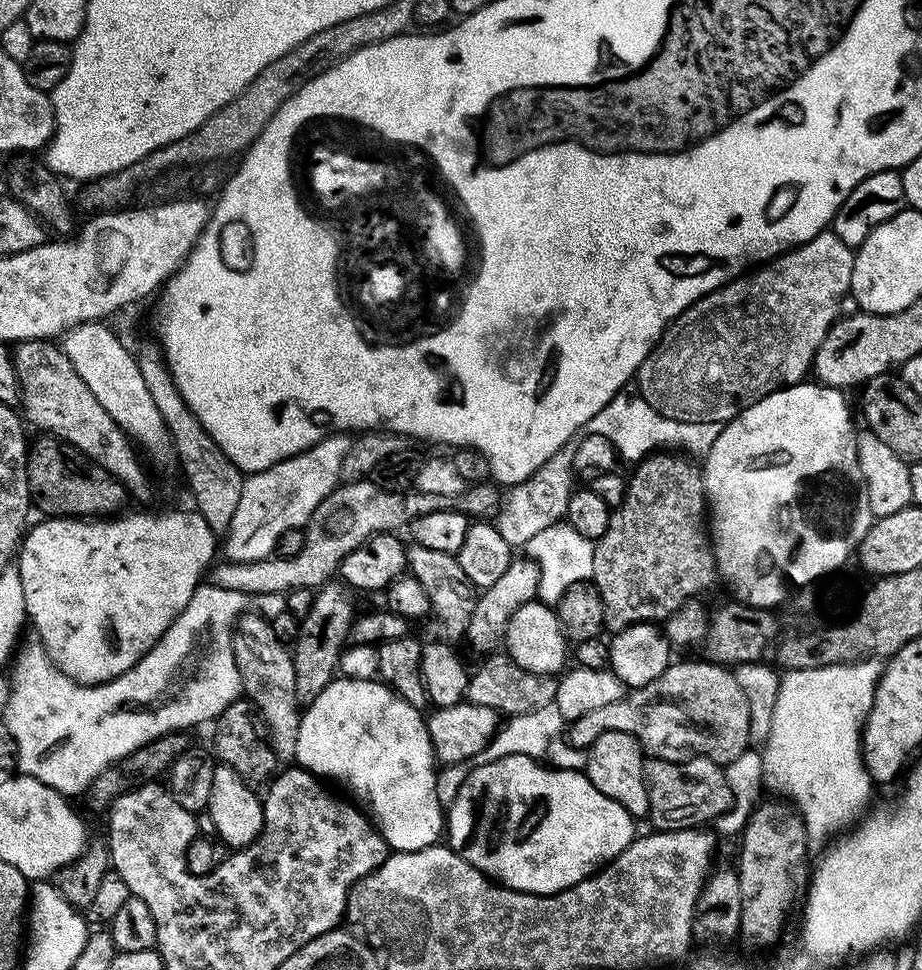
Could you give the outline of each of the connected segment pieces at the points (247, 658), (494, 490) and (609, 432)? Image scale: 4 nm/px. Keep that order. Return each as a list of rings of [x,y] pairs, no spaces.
[[[252,611],[241,615],[232,636],[232,649],[240,665],[242,688],[266,718],[268,729],[272,731],[277,761],[292,762],[296,758],[298,726],[302,715],[302,701],[296,694],[292,654],[289,645],[274,634],[271,619],[265,618],[259,611]]]
[[[371,479],[344,482],[337,486],[322,502],[318,510],[310,514],[304,528],[304,545],[298,554],[277,556],[267,560],[234,564],[216,562],[211,565],[210,582],[216,588],[225,588],[259,598],[266,594],[287,594],[299,588],[319,590],[339,573],[340,563],[358,546],[362,546],[372,536],[392,534],[403,526],[411,525],[413,520],[426,514],[445,512],[451,508],[469,518],[492,518],[500,510],[502,492],[495,483],[481,482],[459,492],[457,496],[446,494],[422,494],[415,490],[407,492],[387,492]]]
[[[636,390],[617,394],[613,400],[606,402],[606,406],[602,406],[602,410],[598,410],[598,414],[594,414],[586,426],[588,432],[602,434],[606,442],[616,449],[617,457],[631,462],[639,462],[661,450],[679,450],[689,457],[703,458],[708,455],[710,446],[718,442],[721,427],[718,422],[674,422],[674,418],[658,414],[658,410],[643,400]]]

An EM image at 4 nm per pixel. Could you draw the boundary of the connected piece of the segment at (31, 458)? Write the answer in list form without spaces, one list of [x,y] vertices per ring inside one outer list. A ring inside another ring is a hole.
[[[40,434],[35,438],[26,462],[28,498],[35,511],[37,508],[48,518],[108,518],[123,509],[126,493],[118,478],[56,436]]]

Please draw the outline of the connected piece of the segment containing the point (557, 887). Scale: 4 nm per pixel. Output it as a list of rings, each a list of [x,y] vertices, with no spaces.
[[[507,756],[489,764],[473,767],[464,783],[459,785],[455,792],[456,797],[453,798],[452,805],[449,808],[447,805],[446,808],[447,847],[458,853],[466,862],[470,862],[470,866],[477,868],[483,876],[487,876],[489,880],[505,888],[512,889],[513,892],[529,892],[539,896],[549,896],[555,892],[566,890],[585,880],[586,877],[592,875],[618,854],[622,854],[622,850],[626,850],[626,846],[630,846],[638,835],[637,821],[628,812],[622,810],[622,806],[618,806],[618,802],[614,802],[614,798],[606,798],[606,794],[602,794],[602,790],[598,790],[598,786],[594,786],[594,782],[590,782],[590,778],[583,771],[571,772],[570,770],[545,766],[539,759],[530,756]]]

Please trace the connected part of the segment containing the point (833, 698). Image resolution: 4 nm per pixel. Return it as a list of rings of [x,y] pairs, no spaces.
[[[863,660],[860,664],[822,666],[797,672],[788,670],[780,677],[778,703],[774,705],[774,722],[770,722],[770,734],[762,748],[764,782],[769,789],[772,787],[774,791],[785,792],[789,796],[785,797],[804,821],[809,841],[826,839],[828,832],[846,827],[869,807],[868,799],[872,796],[874,781],[864,765],[860,733],[864,730],[864,720],[874,702],[876,683],[880,681],[881,671],[881,661]]]

